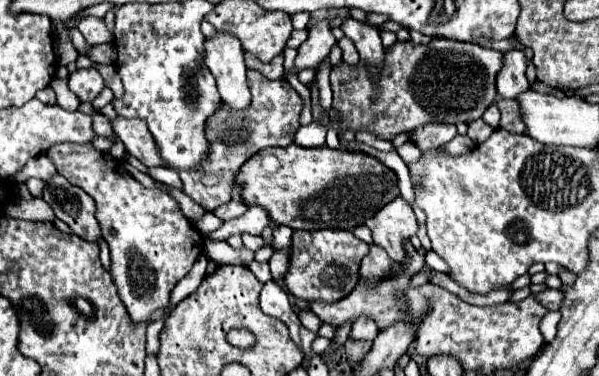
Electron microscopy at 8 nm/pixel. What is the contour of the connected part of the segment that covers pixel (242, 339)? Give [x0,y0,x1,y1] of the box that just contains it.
[227,328,255,350]

